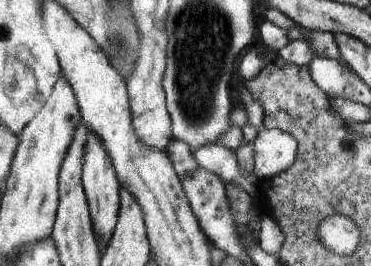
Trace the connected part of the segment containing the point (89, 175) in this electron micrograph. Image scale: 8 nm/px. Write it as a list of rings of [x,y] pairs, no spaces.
[[[88,130],[88,136],[86,136],[86,142],[84,142],[81,180],[90,210],[95,238],[102,238],[102,242],[107,244],[118,221],[120,184],[118,178],[116,178],[116,170],[114,170],[114,166],[108,158],[108,154],[104,152],[104,146],[100,144],[100,138],[96,134],[92,134],[92,130]]]

